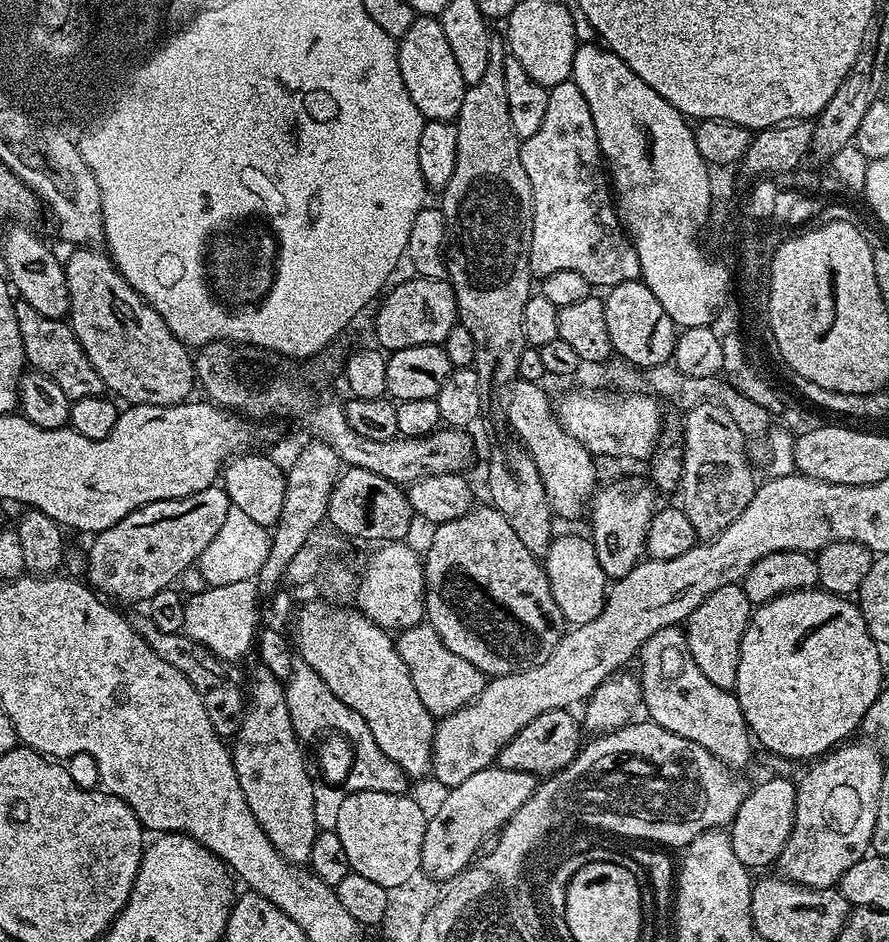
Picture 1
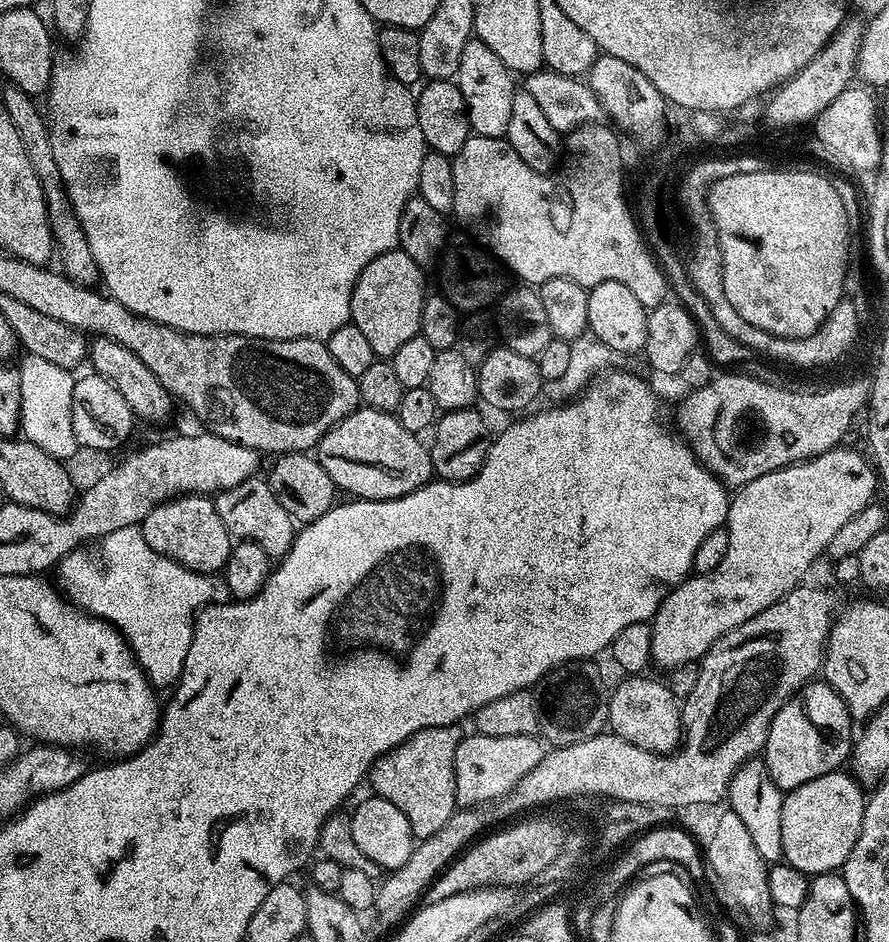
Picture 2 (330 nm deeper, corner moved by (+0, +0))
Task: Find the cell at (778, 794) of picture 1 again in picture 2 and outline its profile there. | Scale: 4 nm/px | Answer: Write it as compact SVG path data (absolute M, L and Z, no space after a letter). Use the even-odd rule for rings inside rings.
M841 770L822 774L822 778L814 778L814 782L802 782L802 786L785 795L782 802L783 863L794 866L809 878L843 869L862 830L866 792L859 786L855 775Z

